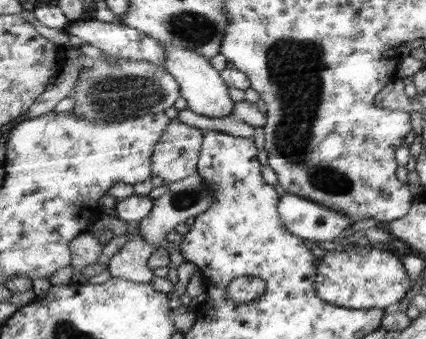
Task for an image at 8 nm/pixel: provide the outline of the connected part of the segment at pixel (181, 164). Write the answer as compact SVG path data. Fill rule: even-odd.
M172 120L162 134L151 157L152 177L160 176L166 184L186 179L198 170L199 150L204 132L194 125Z

